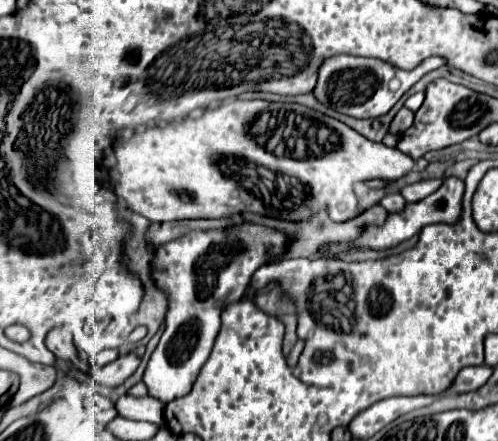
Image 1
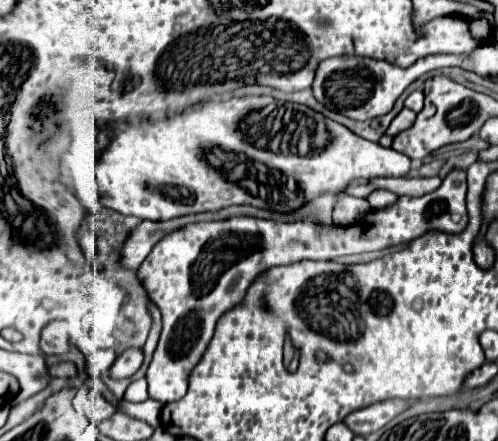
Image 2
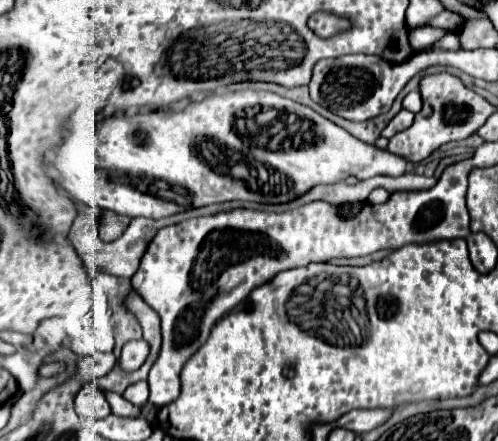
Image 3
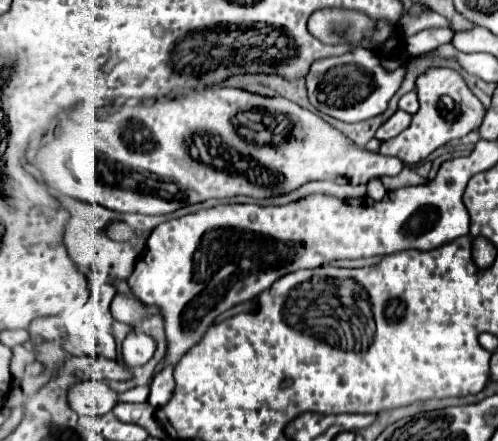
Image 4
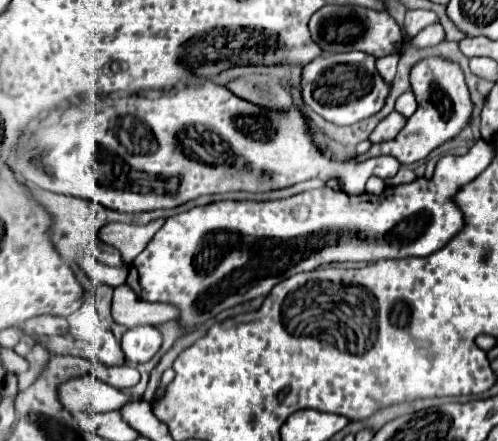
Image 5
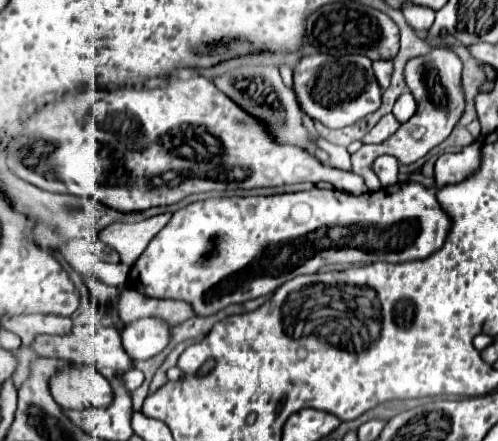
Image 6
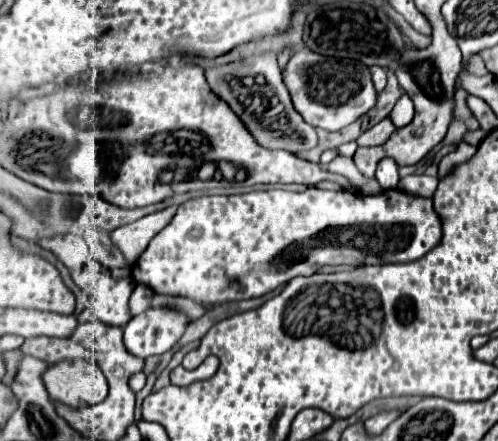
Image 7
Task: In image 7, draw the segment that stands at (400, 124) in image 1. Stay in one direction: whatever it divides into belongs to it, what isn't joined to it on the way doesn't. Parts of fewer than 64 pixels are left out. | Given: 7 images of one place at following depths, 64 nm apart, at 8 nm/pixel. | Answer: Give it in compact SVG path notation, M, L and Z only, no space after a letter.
M384 118L374 128L366 130L356 142L358 142L358 146L378 146L378 144L384 144L390 138L392 132L394 132L392 120L390 118Z

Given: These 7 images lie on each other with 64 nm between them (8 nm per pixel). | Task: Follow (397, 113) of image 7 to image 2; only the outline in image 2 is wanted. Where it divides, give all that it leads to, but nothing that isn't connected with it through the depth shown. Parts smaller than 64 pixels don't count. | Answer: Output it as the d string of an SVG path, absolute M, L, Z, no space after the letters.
M414 91L408 98L406 98L406 102L404 102L404 106L406 108L410 108L410 110L414 110L414 112L420 112L423 108L424 103L424 94L422 91Z

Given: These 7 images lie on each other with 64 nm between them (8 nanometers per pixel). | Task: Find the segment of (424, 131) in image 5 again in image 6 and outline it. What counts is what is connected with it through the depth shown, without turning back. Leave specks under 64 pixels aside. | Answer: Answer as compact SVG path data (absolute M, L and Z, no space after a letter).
M436 48L426 56L412 58L406 64L404 78L418 104L416 114L406 124L402 124L398 132L388 138L388 142L382 142L376 146L362 146L358 152L354 152L352 154L354 172L360 172L360 174L368 172L372 160L382 154L394 156L400 164L412 164L420 160L422 156L426 156L434 146L444 142L454 130L454 126L458 124L458 120L462 118L464 106L466 106L464 88L462 88L462 62L454 52L446 48Z

